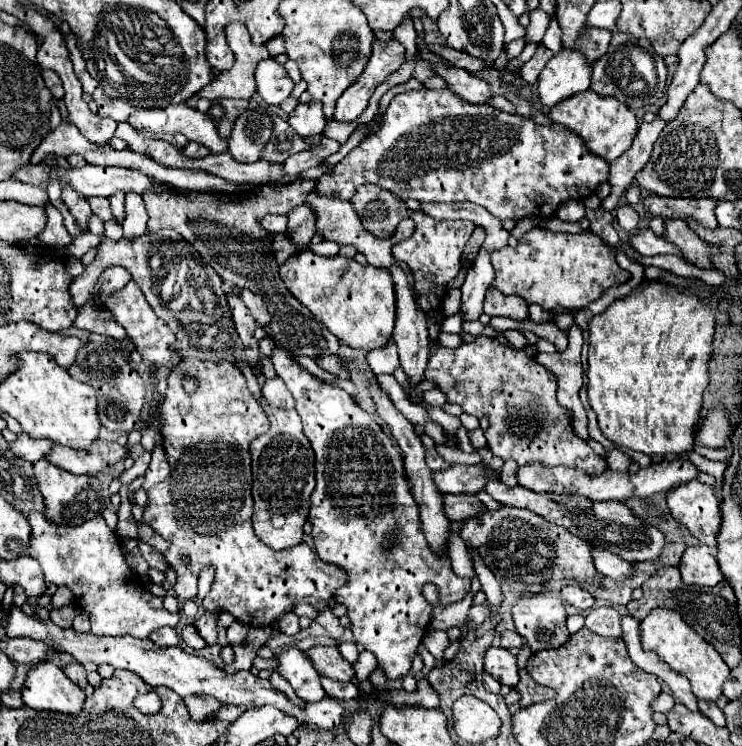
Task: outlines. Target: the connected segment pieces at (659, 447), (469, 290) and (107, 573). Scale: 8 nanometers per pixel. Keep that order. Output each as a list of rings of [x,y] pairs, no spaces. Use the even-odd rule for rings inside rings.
[[[644,281],[644,289],[638,291],[636,295],[624,297],[624,299],[616,299],[602,315],[592,317],[590,325],[590,341],[588,341],[588,399],[592,409],[598,415],[598,427],[602,429],[604,437],[608,437],[612,443],[616,445],[624,445],[628,449],[634,451],[642,451],[646,455],[680,455],[686,453],[688,449],[694,447],[694,427],[698,421],[698,411],[702,407],[702,393],[708,385],[708,361],[712,357],[714,351],[714,331],[716,331],[716,323],[714,323],[714,313],[710,311],[710,307],[702,307],[702,301],[696,295],[690,295],[690,291],[678,291],[674,287],[670,287],[668,283],[660,283],[660,281]],[[688,351],[688,357],[676,357],[678,353]]]
[[[480,249],[478,257],[472,263],[472,271],[468,271],[466,281],[460,287],[462,291],[460,313],[464,315],[464,321],[476,321],[484,313],[482,303],[492,279],[494,279],[494,269],[490,263],[490,253]]]
[[[38,511],[26,515],[26,519],[32,529],[28,555],[40,563],[46,585],[66,585],[74,593],[78,605],[90,613],[94,635],[132,635],[146,639],[164,625],[176,627],[180,619],[178,613],[168,613],[162,605],[162,597],[144,589],[138,575],[130,571],[118,537],[102,515],[96,515],[78,527],[52,525]]]

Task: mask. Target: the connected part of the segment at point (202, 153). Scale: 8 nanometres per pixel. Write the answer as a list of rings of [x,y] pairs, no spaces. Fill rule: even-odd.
[[[189,142],[182,151],[188,157],[206,157],[206,155],[210,155],[210,149],[208,147],[204,147],[196,142]]]

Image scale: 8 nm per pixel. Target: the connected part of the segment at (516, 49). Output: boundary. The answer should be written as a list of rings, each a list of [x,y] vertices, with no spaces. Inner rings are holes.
[[[525,36],[518,38],[508,44],[504,44],[508,53],[508,63],[506,64],[504,70],[502,71],[502,74],[506,71],[508,64],[523,51],[525,45],[526,45]]]

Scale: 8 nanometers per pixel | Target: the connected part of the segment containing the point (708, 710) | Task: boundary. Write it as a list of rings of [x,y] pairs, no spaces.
[[[698,701],[698,709],[700,709],[700,713],[704,713],[710,721],[714,721],[716,725],[720,725],[720,727],[724,727],[724,723],[726,723],[726,719],[724,719],[724,713],[716,707],[716,703],[714,701]]]

